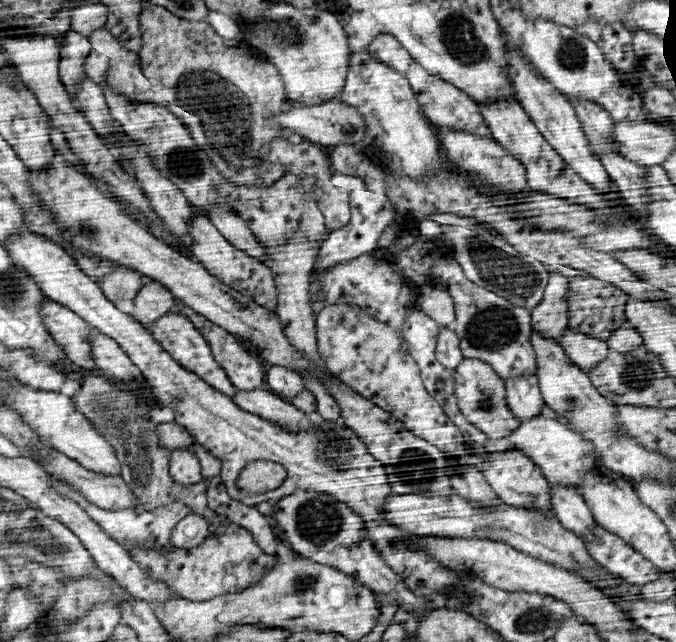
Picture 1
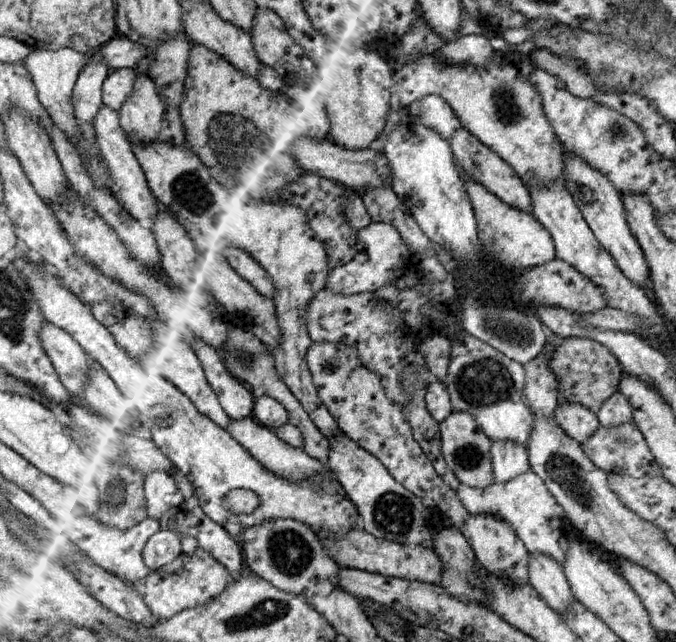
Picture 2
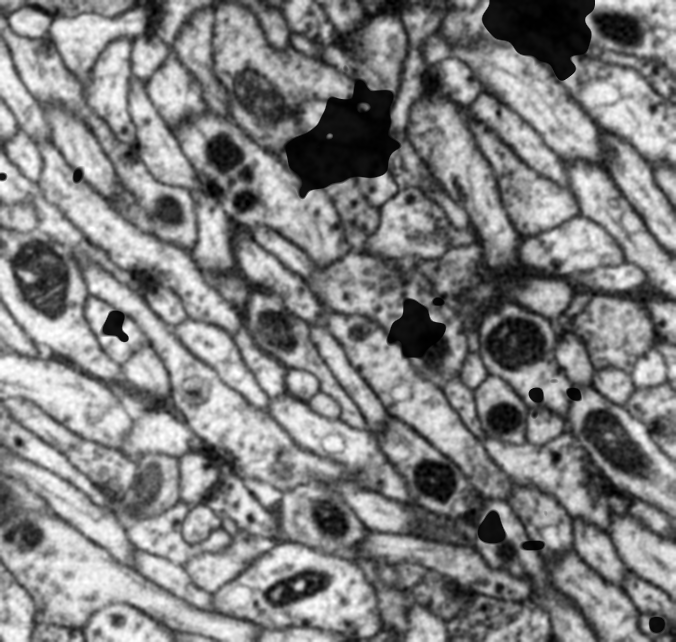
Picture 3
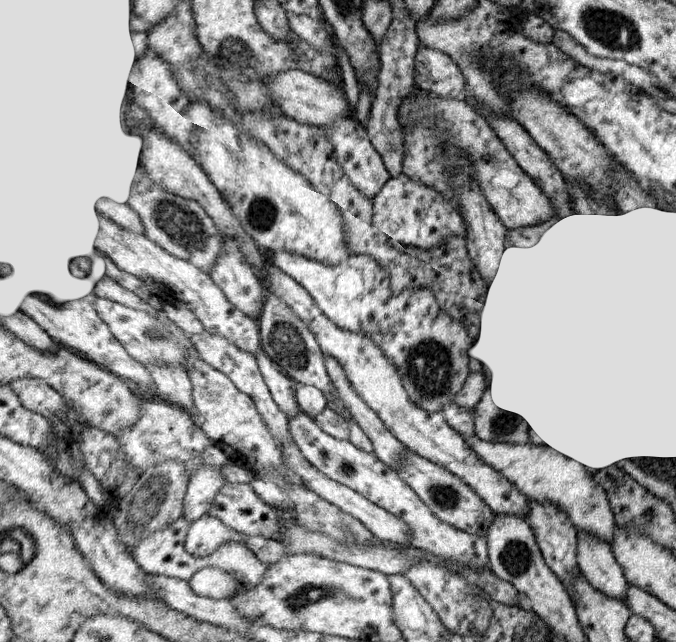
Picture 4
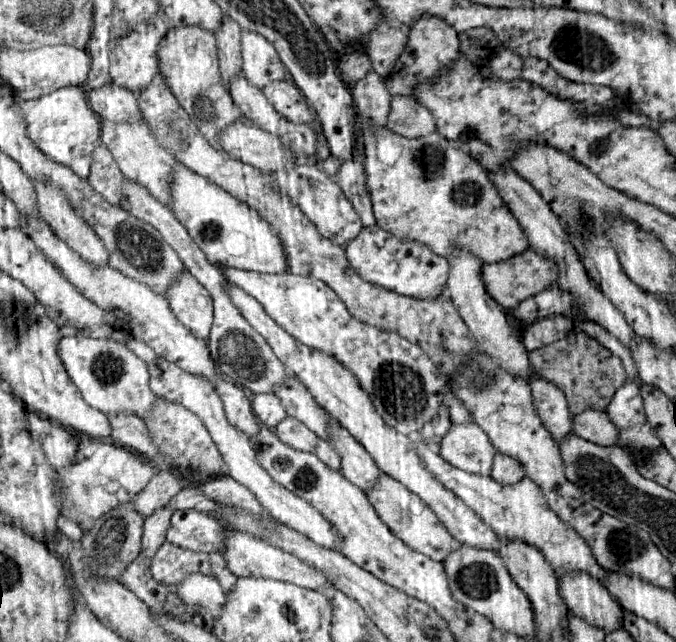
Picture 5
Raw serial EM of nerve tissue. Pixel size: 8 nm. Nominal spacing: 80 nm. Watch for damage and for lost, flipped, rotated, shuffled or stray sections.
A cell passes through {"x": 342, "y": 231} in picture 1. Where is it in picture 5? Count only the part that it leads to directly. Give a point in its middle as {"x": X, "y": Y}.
{"x": 404, "y": 265}

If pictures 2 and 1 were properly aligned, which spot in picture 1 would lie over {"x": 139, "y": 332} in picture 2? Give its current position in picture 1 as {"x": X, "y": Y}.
{"x": 150, "y": 306}

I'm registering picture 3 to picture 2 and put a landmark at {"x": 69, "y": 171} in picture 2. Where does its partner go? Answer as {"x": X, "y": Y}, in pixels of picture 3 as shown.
{"x": 98, "y": 138}

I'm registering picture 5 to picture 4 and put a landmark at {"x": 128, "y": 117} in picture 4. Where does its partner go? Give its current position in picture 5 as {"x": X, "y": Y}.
{"x": 99, "y": 151}

